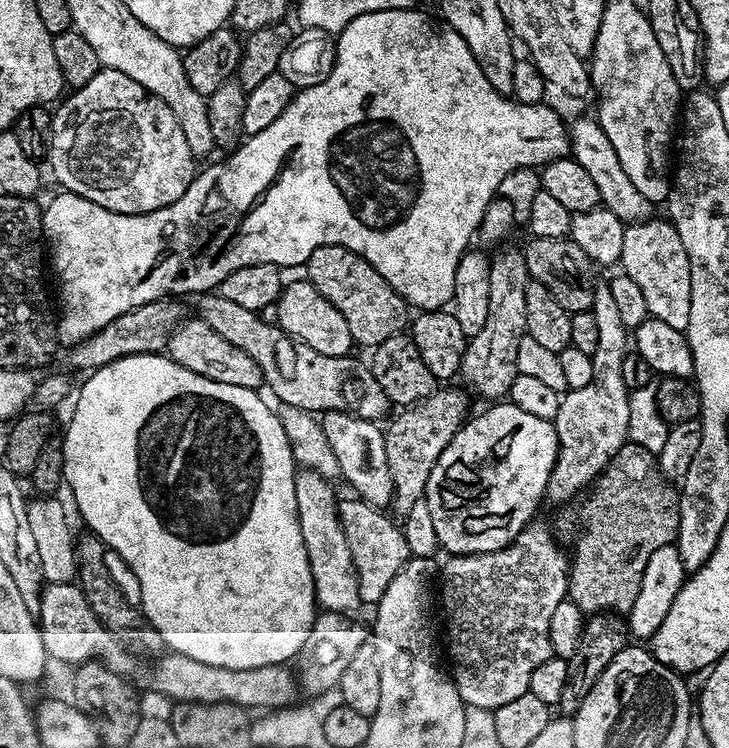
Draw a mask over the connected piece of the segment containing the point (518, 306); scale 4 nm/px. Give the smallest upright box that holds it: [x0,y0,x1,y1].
[459,247,529,402]

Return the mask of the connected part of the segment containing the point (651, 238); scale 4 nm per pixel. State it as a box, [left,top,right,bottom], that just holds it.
[622,218,690,332]

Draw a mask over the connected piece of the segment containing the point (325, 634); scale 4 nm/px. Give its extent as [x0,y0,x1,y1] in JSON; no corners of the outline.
[294,611,368,696]

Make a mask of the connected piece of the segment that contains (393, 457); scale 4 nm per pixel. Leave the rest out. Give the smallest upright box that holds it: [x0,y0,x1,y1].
[385,386,468,518]

